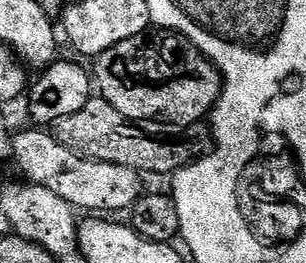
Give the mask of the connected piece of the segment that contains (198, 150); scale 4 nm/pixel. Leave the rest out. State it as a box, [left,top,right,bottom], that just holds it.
[52,98,212,177]

